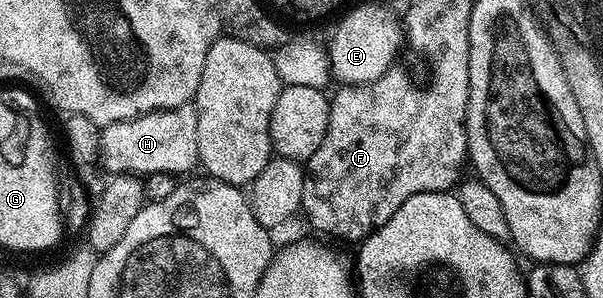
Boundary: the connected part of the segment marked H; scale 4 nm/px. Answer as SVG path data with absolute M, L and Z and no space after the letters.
M191 103L180 107L171 107L168 111L151 111L147 115L138 115L135 119L126 119L110 123L100 130L99 160L101 167L111 171L107 173L126 173L136 177L146 177L153 173L167 171L176 177L182 171L191 171L199 163L197 149L197 113Z

